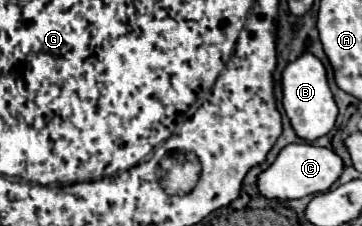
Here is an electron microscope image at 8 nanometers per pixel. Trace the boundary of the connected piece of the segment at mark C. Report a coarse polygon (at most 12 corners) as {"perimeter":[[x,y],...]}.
{"perimeter":[[289,144],[259,174],[263,198],[327,192],[341,158],[321,146]]}

